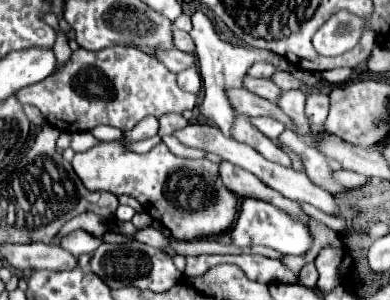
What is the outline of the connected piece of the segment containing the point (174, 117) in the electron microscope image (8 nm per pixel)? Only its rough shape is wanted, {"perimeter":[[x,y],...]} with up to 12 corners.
{"perimeter":[[181,114],[159,118],[159,136],[173,134],[187,126]]}

